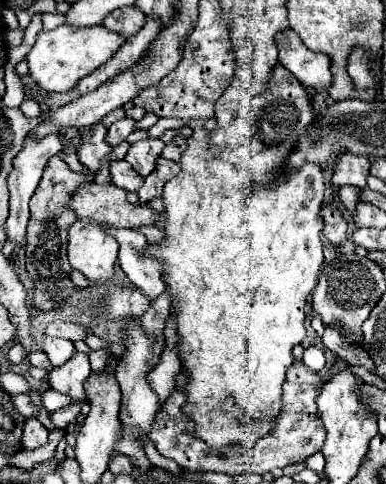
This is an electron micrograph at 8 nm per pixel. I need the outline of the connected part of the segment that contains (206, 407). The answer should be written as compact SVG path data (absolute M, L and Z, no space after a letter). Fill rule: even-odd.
M278 64L274 68L274 74L270 76L268 88L254 96L250 100L250 107L246 116L242 119L234 120L230 123L230 128L226 132L226 146L224 148L212 148L208 144L208 134L212 134L206 128L196 128L194 134L188 138L188 148L180 158L180 174L174 176L172 180L166 182L164 186L164 214L166 214L166 238L162 240L160 246L148 246L148 254L156 256L164 262L164 278L168 282L170 294L172 294L172 306L178 308L178 350L180 350L180 360L182 366L186 366L186 370L190 372L190 384L186 386L188 390L188 404L184 406L184 410L196 420L196 436L202 438L208 446L224 446L224 444L234 444L240 442L242 446L254 446L254 442L264 436L270 430L270 418L278 414L282 402L282 384L286 378L286 370L292 364L292 348L296 344L300 344L306 336L304 330L304 308L306 308L306 300L312 294L316 282L318 282L318 272L320 266L324 262L322 258L322 242L320 242L320 232L322 232L322 218L320 218L320 210L322 210L322 202L324 202L324 176L322 176L322 168L314 166L314 164L306 164L302 166L302 170L286 170L282 166L286 166L286 158L290 158L290 150L294 150L294 146L298 146L298 138L302 134L306 134L306 130L310 130L316 114L312 110L312 102L308 92L304 90L304 86L294 78L294 74L290 74L282 64ZM256 182L256 188L248 190L248 184Z

